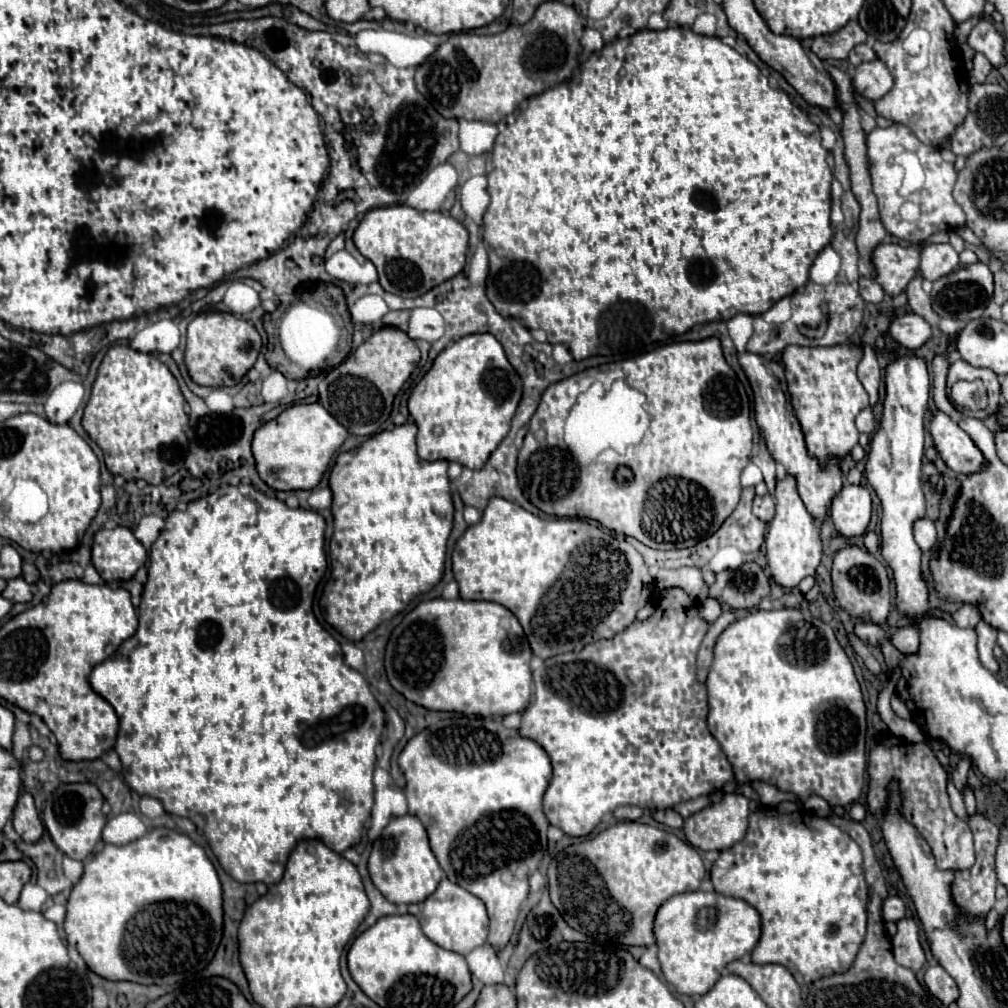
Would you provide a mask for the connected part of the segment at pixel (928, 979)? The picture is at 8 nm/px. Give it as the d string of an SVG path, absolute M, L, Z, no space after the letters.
M929 966L925 970L925 984L929 988L929 992L939 998L945 1006L949 1006L951 1002L955 1002L959 998L959 990L957 990L957 984L955 980L939 966Z

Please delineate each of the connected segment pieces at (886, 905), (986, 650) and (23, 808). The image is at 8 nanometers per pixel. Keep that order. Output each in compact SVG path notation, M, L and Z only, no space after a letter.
M889 896L885 902L883 902L883 918L887 922L897 922L905 916L905 904L899 896Z
M983 620L975 626L975 630L977 630L977 636L979 636L979 660L981 660L981 664L989 672L997 674L999 672L999 662L993 656L993 646L995 646L995 640L997 640L997 630L991 628L989 624L985 624Z
M21 792L19 796L19 802L13 810L13 828L15 832L25 840L25 842L37 842L43 834L43 824L39 820L39 814L37 814L37 808L35 808L35 802L33 802L33 796L29 792Z

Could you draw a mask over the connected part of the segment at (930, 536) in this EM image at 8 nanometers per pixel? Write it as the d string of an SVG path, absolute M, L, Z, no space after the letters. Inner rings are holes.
M919 518L919 520L915 520L915 528L913 530L915 530L915 542L919 544L919 548L923 552L929 552L937 542L937 532L935 532L933 520Z

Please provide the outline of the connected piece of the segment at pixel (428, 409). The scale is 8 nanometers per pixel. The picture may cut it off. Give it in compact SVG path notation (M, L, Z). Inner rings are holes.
M469 334L449 344L433 362L431 370L421 378L409 396L409 414L419 426L417 456L421 460L459 462L471 470L481 470L491 452L509 432L511 418L521 400L521 378L505 358L505 352L491 334Z

